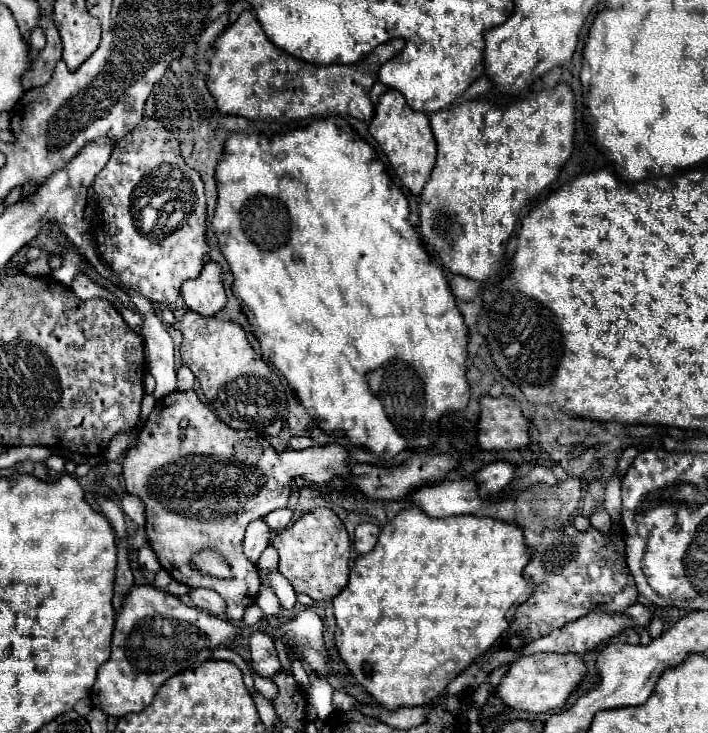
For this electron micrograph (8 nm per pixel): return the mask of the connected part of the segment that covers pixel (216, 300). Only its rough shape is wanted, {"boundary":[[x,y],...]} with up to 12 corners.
{"boundary":[[207,262],[181,286],[189,310],[215,316],[227,304],[221,268]]}

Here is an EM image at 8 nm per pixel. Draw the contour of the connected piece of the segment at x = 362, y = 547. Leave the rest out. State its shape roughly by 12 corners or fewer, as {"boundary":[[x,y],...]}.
{"boundary":[[371,522],[355,528],[355,548],[367,554],[375,548],[381,528]]}

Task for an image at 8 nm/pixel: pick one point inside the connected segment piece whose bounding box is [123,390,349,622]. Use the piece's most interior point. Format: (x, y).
(200, 488)

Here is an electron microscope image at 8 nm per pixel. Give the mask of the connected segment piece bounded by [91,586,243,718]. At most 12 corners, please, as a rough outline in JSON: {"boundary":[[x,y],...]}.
{"boundary":[[133,586],[93,706],[147,708],[177,672],[241,644],[235,624]]}

